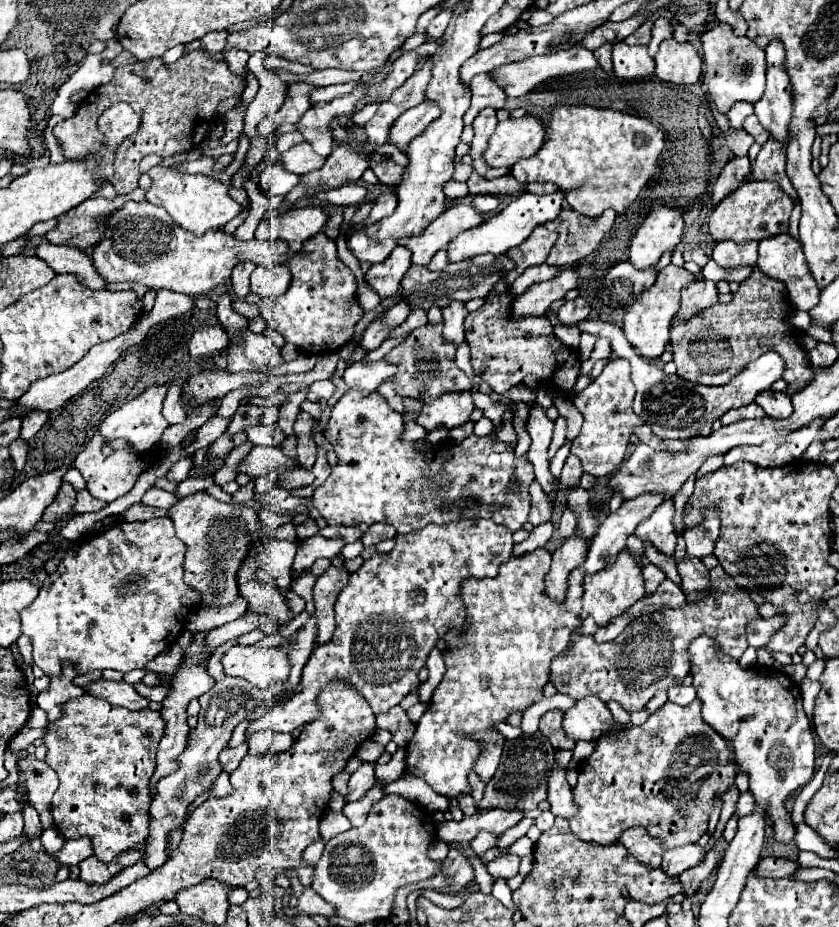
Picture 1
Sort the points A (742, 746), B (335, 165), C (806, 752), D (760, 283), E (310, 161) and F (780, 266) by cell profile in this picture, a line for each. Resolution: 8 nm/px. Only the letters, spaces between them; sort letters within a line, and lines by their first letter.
A C
B
D
E
F

